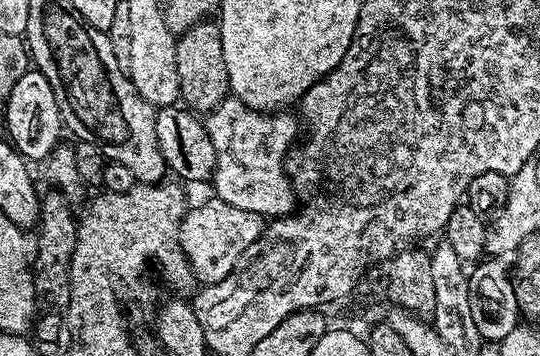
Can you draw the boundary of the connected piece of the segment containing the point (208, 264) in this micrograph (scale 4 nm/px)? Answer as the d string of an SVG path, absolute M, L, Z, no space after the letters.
M210 198L202 205L192 206L179 226L179 244L196 280L204 286L220 283L235 270L249 245L263 234L265 226L262 216L249 213L239 205L229 205L226 198Z

